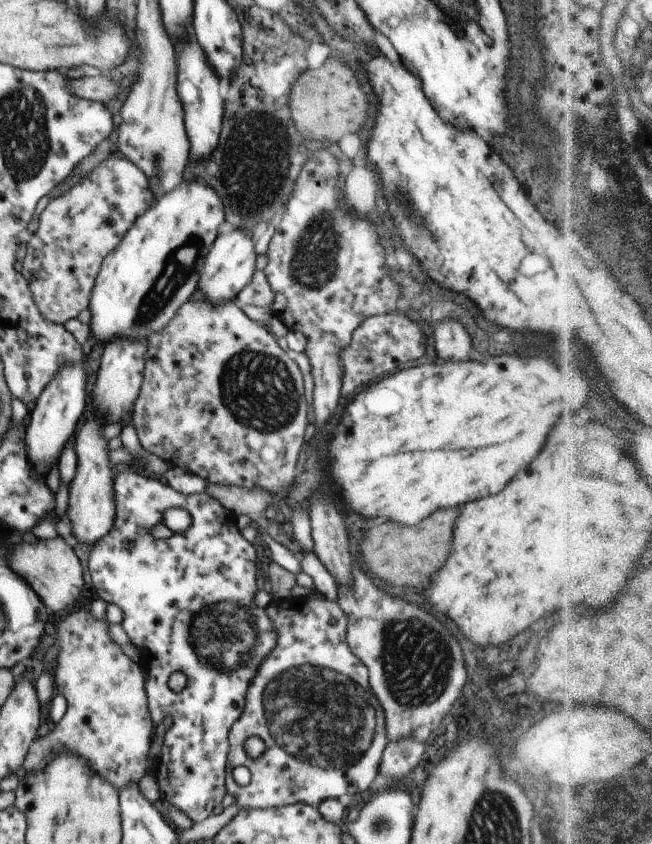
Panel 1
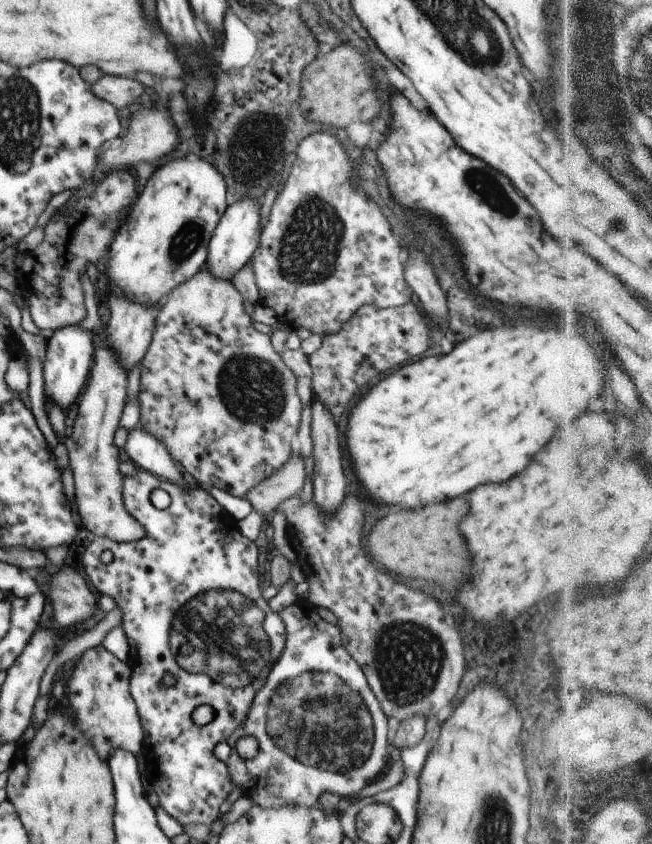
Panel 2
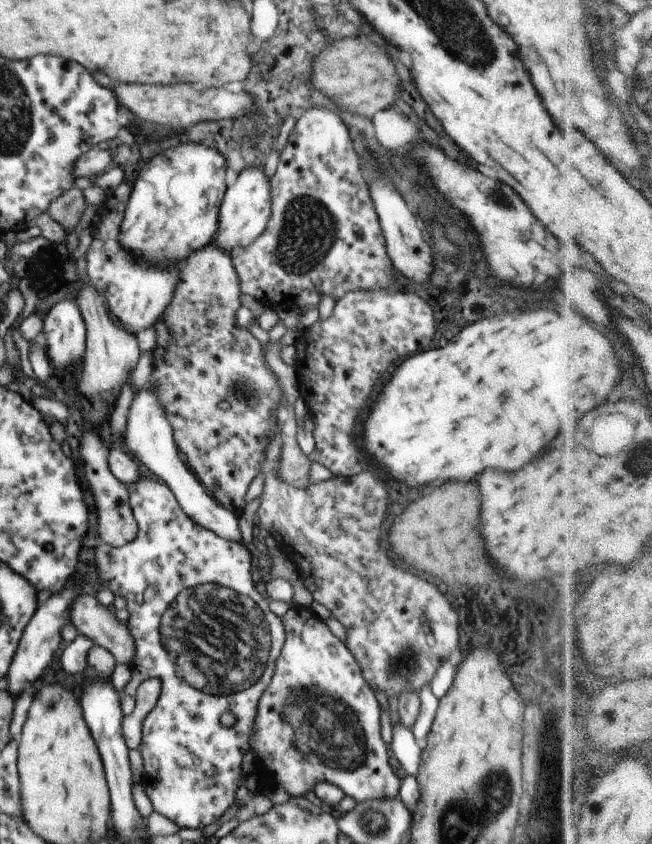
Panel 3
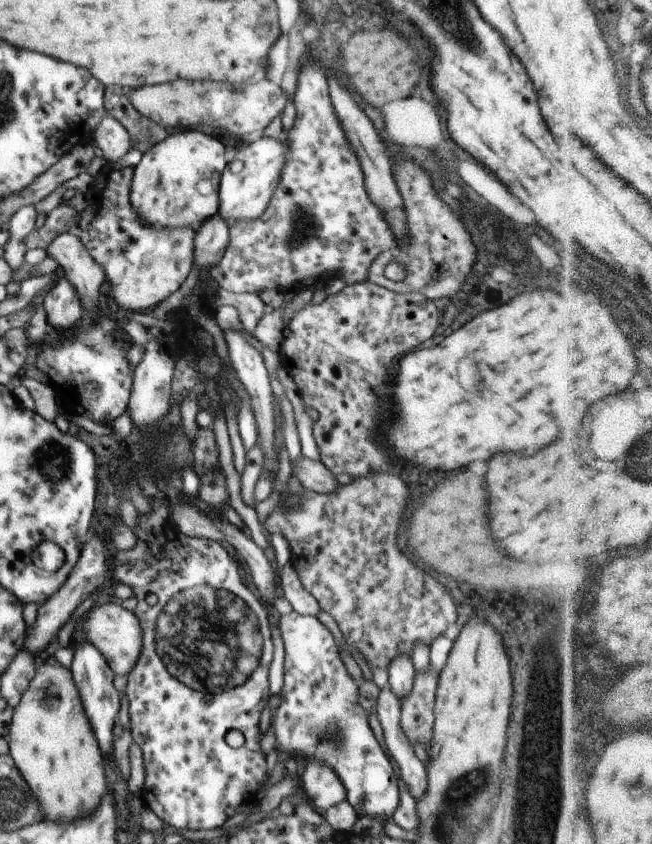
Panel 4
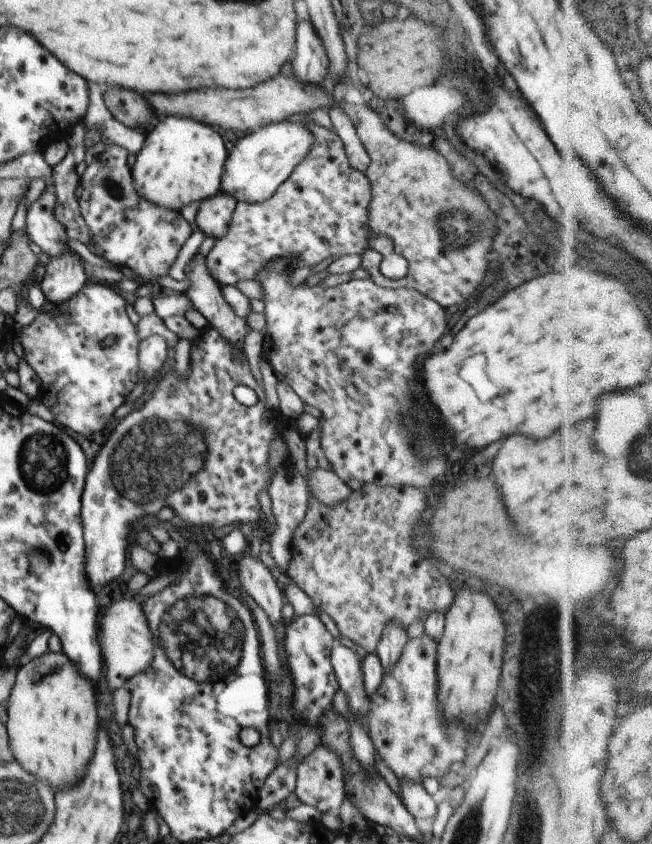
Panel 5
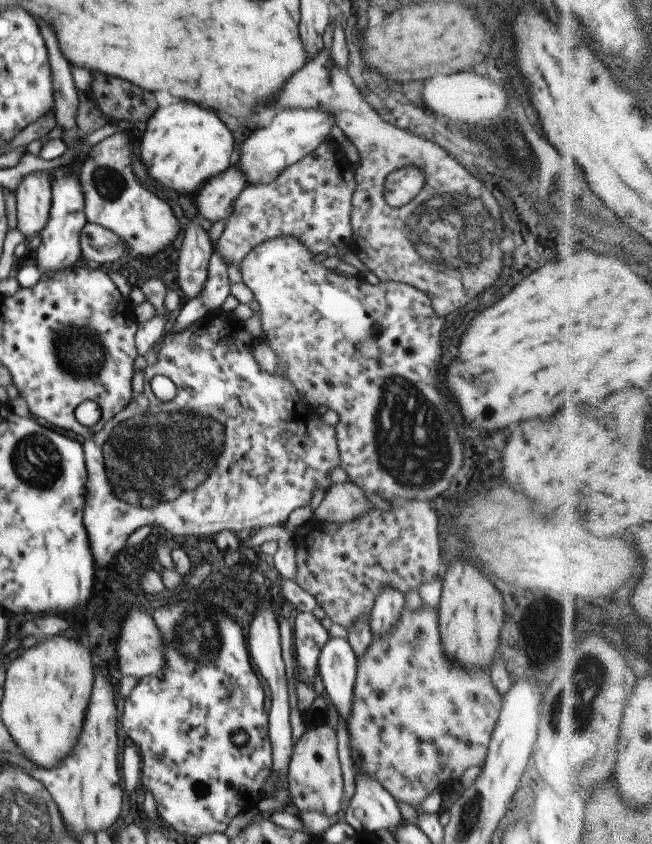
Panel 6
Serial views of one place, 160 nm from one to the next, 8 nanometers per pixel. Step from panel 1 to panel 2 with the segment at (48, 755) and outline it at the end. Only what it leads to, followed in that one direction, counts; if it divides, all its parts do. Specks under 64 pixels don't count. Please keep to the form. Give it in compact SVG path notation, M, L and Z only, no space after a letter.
M102 645L86 650L73 662L74 668L65 684L68 704L74 712L76 728L90 740L98 756L107 762L114 748L124 748L134 755L143 751L145 736L134 698L130 694L132 671L129 664L118 660Z

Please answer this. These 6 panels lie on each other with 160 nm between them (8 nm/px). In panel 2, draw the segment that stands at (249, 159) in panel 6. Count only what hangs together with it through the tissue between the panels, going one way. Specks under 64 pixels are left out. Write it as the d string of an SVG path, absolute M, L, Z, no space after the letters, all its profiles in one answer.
M248 198L234 202L227 207L210 238L207 262L204 265L206 269L210 270L210 274L214 274L216 278L222 278L222 280L232 281L234 275L248 265L254 250L260 243L260 207L260 204L256 206Z

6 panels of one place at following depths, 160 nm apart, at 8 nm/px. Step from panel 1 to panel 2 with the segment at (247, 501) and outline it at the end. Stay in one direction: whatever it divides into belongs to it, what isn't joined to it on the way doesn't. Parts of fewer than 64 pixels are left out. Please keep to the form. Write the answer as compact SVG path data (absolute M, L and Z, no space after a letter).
M291 454L278 472L254 486L245 498L250 501L253 510L270 516L284 500L303 490L306 478L302 456Z

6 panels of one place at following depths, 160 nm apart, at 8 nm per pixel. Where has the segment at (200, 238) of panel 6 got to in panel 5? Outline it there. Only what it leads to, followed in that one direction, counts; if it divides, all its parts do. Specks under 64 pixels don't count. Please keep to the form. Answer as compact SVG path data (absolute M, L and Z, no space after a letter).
M196 254L190 261L191 271L189 273L186 272L186 277L189 278L190 286L187 290L186 294L190 297L190 300L193 302L194 309L198 310L204 318L209 322L210 327L216 329L232 346L239 350L242 353L242 356L245 357L243 353L244 348L244 338L246 338L246 334L248 334L250 328L247 325L246 320L236 316L236 313L231 309L231 306L224 300L223 294L221 293L220 284L216 282L207 271L207 266L205 265L205 258Z

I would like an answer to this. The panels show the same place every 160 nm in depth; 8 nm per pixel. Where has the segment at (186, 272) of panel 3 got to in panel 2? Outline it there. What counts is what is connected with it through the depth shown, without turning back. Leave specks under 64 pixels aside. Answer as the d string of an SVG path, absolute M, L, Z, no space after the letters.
M205 267L200 268L190 280L186 280L180 286L174 288L174 291L170 292L167 299L159 306L153 338L144 359L141 361L140 393L138 396L140 425L146 432L156 436L168 448L172 460L182 467L182 470L196 482L197 486L216 487L232 496L241 498L244 498L262 480L269 478L274 472L278 472L288 462L292 453L292 438L298 432L303 409L297 394L297 380L292 370L284 364L281 356L274 350L270 340L271 336L254 329L254 321L246 312L244 301L240 292L230 280L216 278Z

